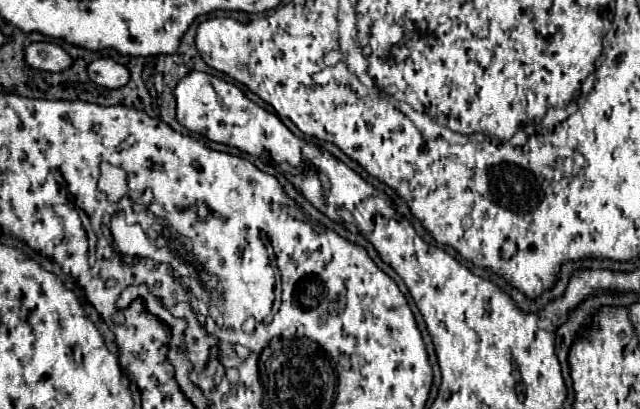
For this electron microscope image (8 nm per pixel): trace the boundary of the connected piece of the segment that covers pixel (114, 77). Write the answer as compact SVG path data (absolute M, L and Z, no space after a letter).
M101 57L89 65L89 77L91 77L91 81L95 81L101 87L117 89L117 87L127 85L129 69L111 57Z

